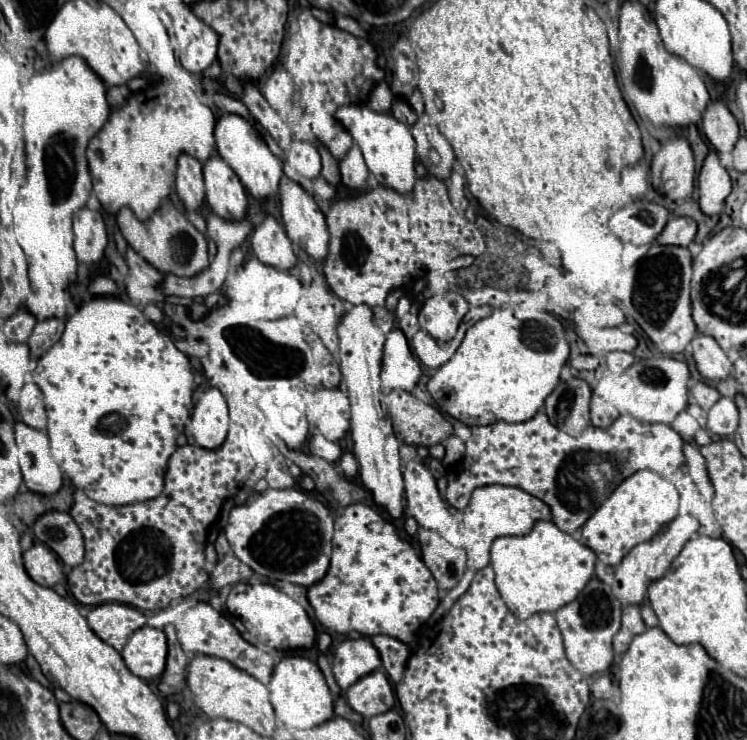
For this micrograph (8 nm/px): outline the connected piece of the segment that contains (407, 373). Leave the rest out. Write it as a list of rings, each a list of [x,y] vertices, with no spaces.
[[[393,328],[387,334],[383,364],[381,364],[381,384],[385,390],[399,388],[411,392],[421,376],[421,366],[411,352],[411,346],[405,334],[399,328]]]

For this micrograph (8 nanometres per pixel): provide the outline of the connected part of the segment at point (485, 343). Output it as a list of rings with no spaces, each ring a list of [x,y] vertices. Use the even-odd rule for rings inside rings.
[[[495,310],[467,330],[453,358],[433,374],[427,390],[441,412],[467,426],[497,420],[525,422],[543,408],[567,358],[569,344],[559,318],[539,310]]]

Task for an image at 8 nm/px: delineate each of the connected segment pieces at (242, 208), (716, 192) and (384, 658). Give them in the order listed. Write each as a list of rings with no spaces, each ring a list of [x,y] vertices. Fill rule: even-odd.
[[[213,154],[203,166],[203,176],[205,200],[211,210],[229,222],[243,220],[247,216],[247,192],[223,158]]]
[[[709,150],[699,172],[699,206],[707,216],[715,216],[731,192],[731,178],[721,166],[715,150]]]
[[[371,636],[371,644],[377,648],[385,672],[391,676],[393,682],[399,682],[403,678],[407,660],[411,656],[411,650],[403,646],[403,642],[387,636]]]

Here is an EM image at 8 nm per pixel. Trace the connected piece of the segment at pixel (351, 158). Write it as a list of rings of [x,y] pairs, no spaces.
[[[353,146],[347,156],[339,162],[339,172],[341,172],[341,182],[343,186],[347,188],[353,188],[353,190],[359,190],[367,184],[367,176],[369,176],[369,170],[363,162],[363,154],[359,150],[359,146]]]

